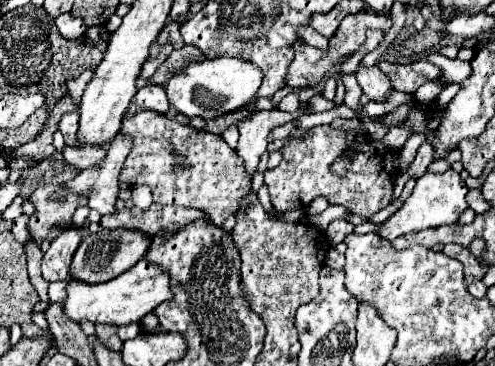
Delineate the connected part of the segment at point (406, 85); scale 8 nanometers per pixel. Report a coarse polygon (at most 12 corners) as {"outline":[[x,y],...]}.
{"outline":[[428,60],[396,66],[380,62],[394,90],[414,94],[438,80],[440,68]]}

